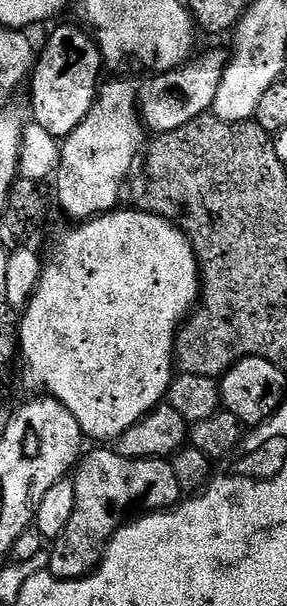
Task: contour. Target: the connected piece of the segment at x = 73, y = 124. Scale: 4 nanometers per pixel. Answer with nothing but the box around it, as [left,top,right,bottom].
[29,24,101,138]

